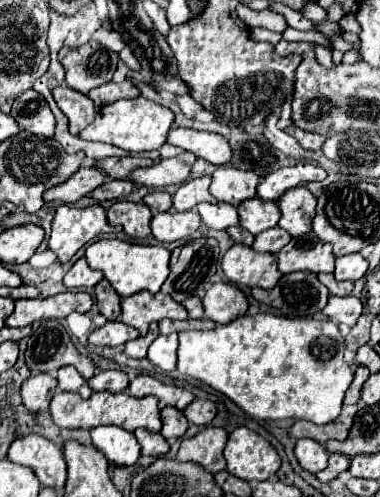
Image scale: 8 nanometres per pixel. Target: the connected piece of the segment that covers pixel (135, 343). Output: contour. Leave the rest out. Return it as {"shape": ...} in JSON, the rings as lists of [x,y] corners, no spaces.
{"shape":[[[152,323],[148,335],[138,337],[138,339],[132,339],[132,341],[128,341],[128,343],[124,345],[124,353],[126,353],[128,357],[142,359],[142,357],[146,357],[146,351],[148,351],[150,343],[152,343],[156,337],[158,337],[158,323]]]}

